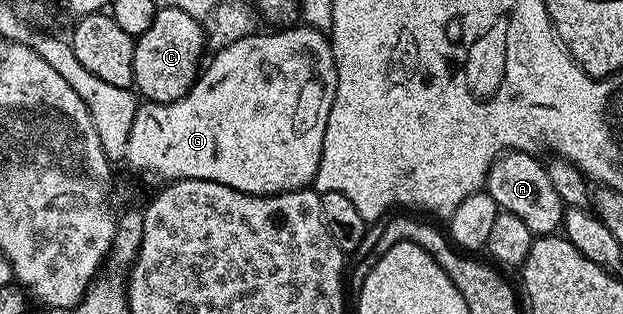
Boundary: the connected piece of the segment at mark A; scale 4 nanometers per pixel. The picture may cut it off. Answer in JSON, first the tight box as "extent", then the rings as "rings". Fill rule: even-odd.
{"extent":[484,150,567,236],"rings":[[[510,150],[496,158],[485,178],[484,189],[495,204],[506,214],[519,216],[535,236],[552,234],[561,225],[561,217],[567,209],[559,192],[551,188],[551,176],[547,176],[542,159],[521,150]]]}

